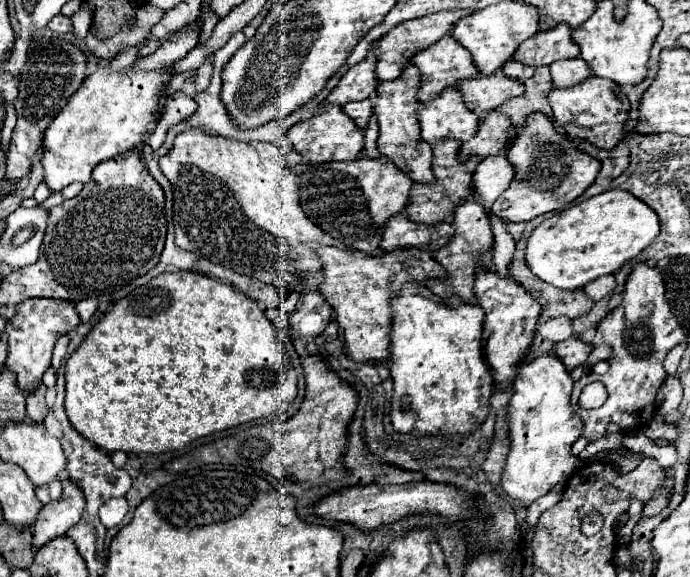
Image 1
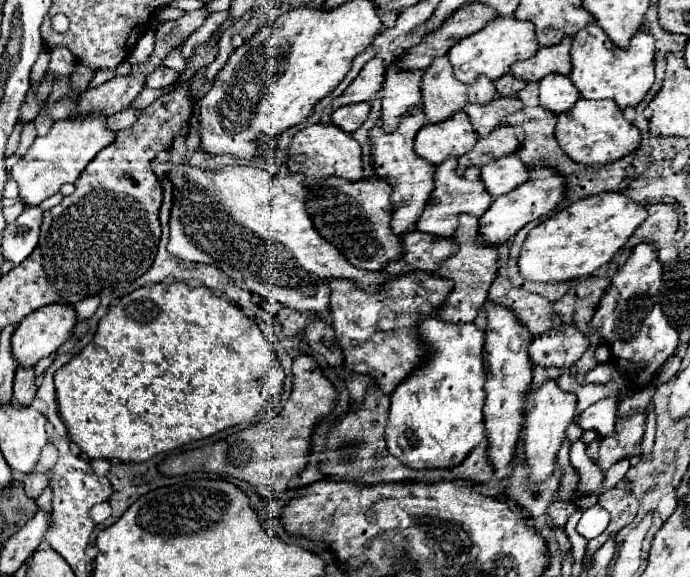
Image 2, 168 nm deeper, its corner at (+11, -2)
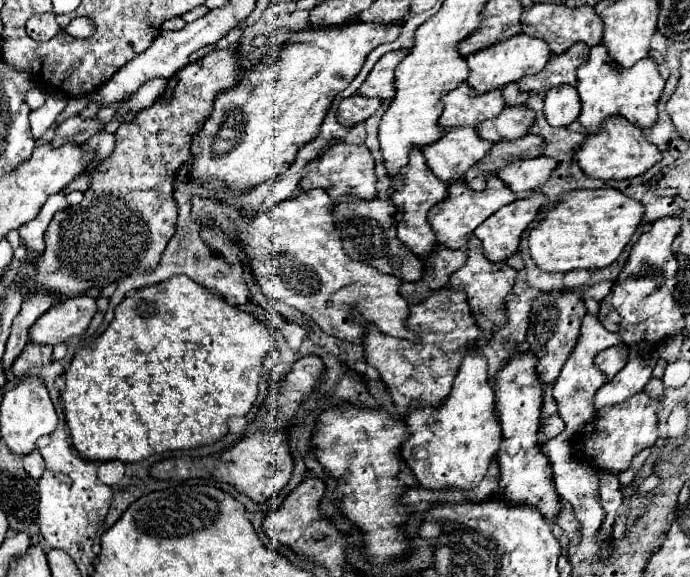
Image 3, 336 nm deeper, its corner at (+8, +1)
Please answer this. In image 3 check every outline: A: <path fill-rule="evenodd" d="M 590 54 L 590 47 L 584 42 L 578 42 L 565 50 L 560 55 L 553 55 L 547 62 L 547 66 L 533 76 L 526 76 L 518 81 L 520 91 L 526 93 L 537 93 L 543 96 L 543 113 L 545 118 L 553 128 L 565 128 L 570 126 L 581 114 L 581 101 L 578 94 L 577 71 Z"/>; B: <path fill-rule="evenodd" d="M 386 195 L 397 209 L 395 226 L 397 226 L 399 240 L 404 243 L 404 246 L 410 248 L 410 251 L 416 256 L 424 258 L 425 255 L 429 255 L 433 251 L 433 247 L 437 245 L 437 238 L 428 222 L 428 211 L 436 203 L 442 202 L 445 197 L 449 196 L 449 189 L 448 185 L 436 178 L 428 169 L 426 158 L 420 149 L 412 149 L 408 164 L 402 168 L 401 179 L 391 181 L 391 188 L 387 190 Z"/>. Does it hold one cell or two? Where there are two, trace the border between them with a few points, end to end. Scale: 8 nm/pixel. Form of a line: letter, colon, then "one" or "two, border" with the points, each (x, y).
A: two, border (574, 87), (568, 84), (553, 86), (544, 97)
B: one

